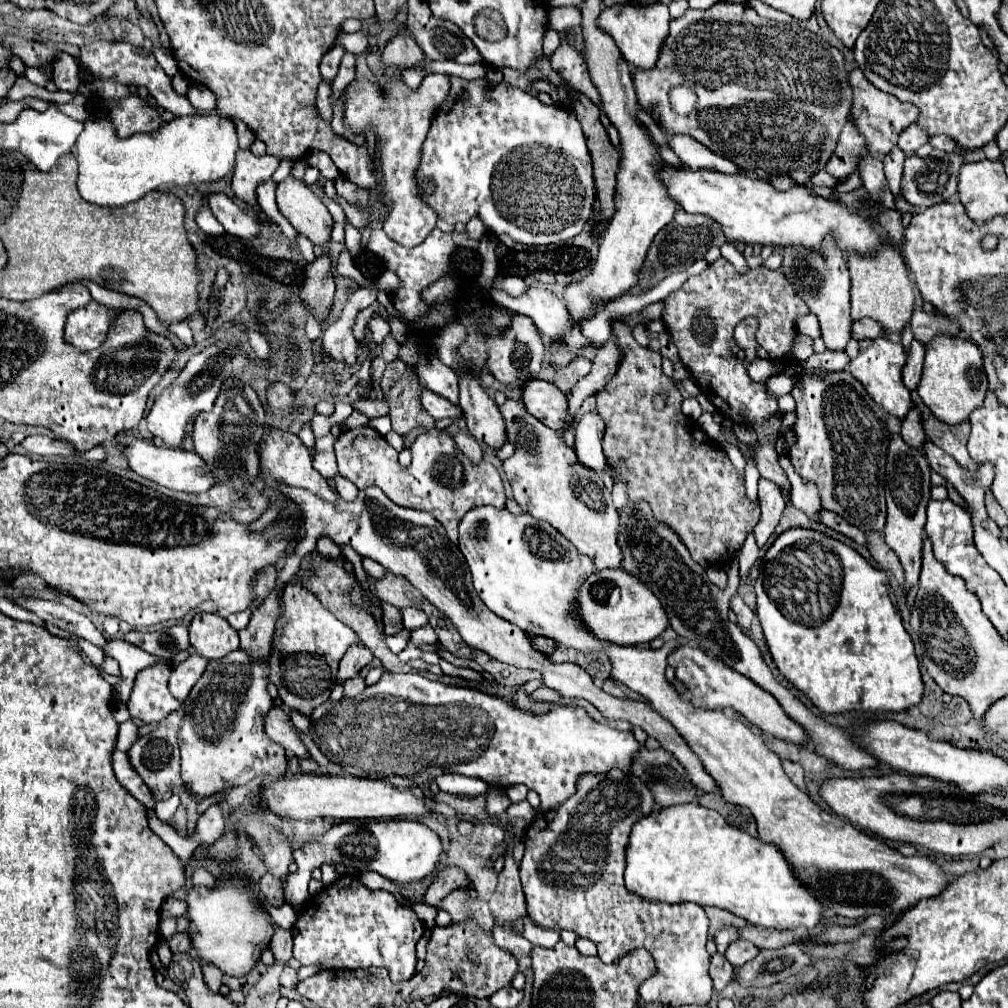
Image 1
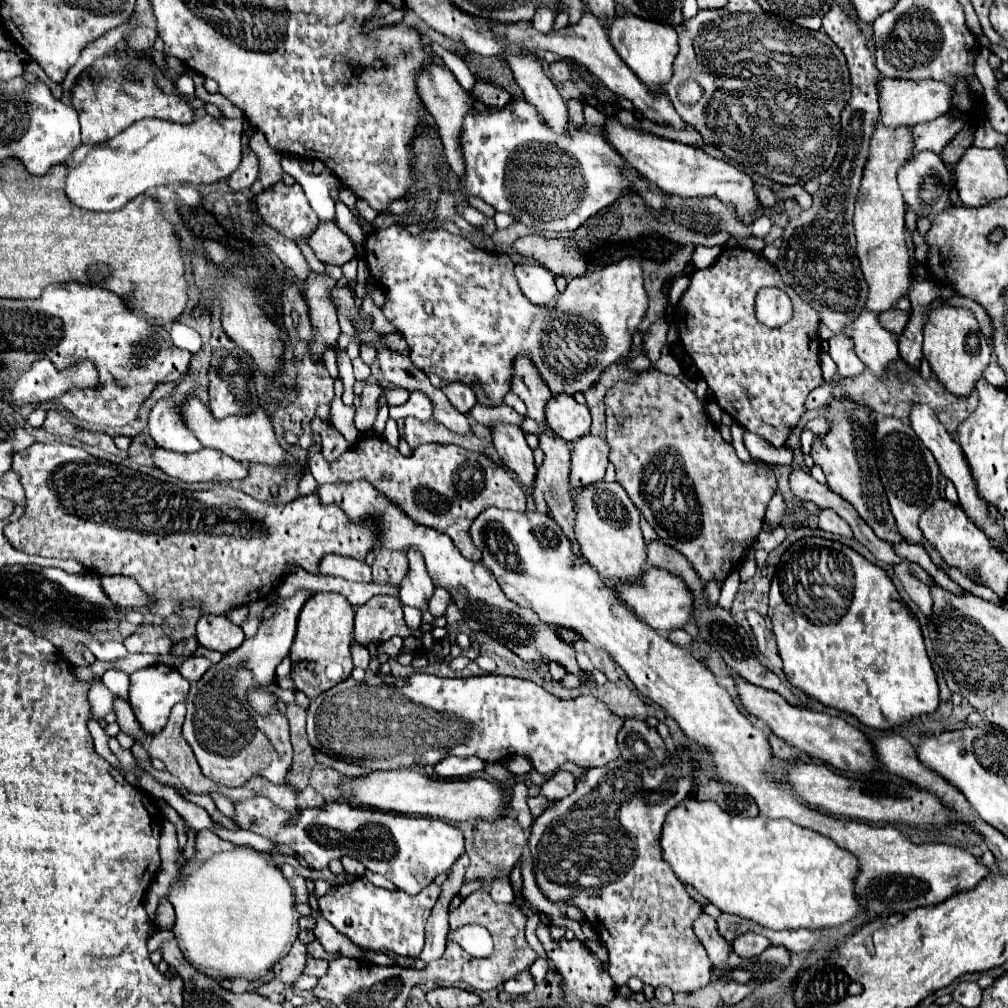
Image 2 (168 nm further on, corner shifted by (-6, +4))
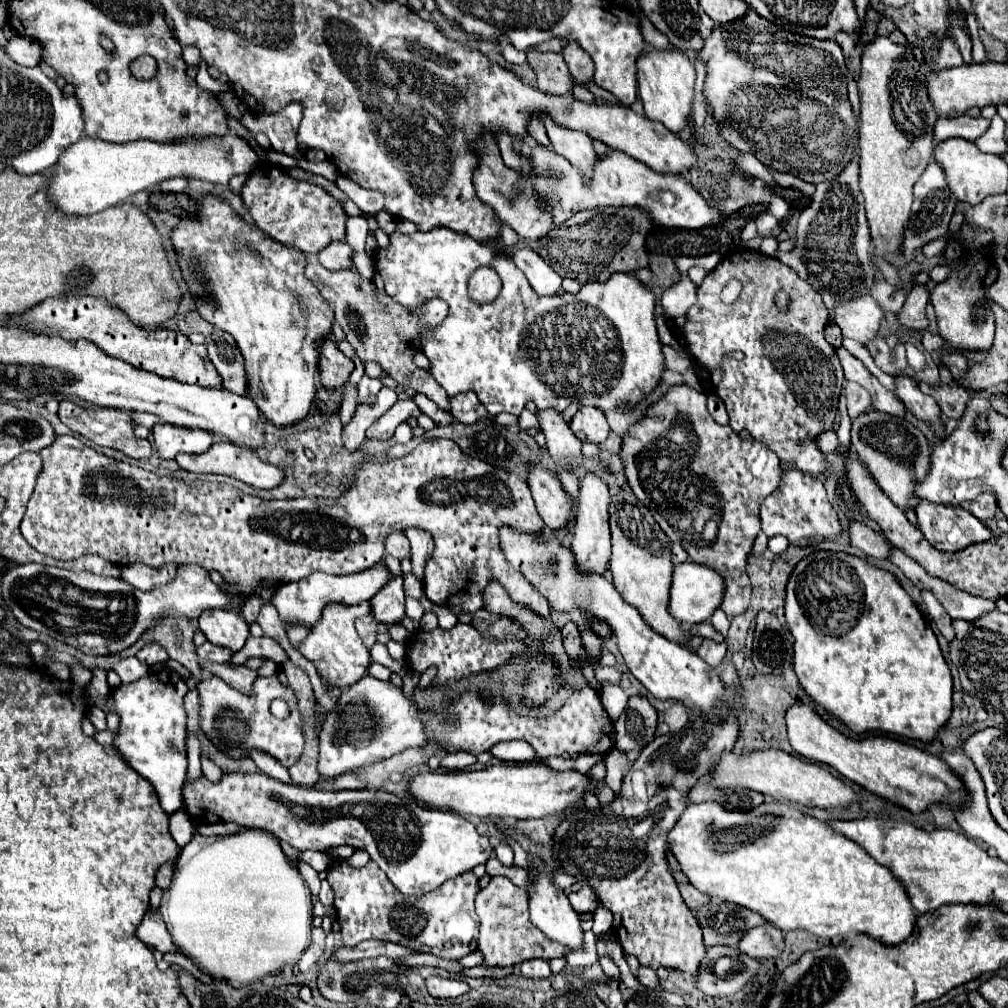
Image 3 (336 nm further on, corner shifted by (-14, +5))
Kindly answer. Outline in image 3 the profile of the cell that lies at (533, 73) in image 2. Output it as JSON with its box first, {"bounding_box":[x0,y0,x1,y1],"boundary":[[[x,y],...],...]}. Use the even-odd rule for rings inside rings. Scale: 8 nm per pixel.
{"bounding_box":[540,112,598,178],"boundary":[[[544,112],[540,114],[540,120],[544,122],[544,128],[548,132],[552,150],[562,154],[564,158],[568,158],[588,178],[588,174],[592,174],[592,166],[598,158],[592,148],[592,138],[588,134],[582,134],[580,130],[572,130],[572,128],[556,124]]]}

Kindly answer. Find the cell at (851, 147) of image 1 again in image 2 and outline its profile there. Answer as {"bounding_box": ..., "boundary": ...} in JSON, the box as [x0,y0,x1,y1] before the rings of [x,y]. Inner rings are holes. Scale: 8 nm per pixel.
{"bounding_box":[776,5,880,377],"boundary":[[[832,5],[832,9],[824,15],[822,29],[840,47],[840,51],[848,61],[852,99],[842,111],[842,135],[836,159],[832,167],[818,177],[818,191],[812,195],[812,207],[790,213],[788,225],[782,235],[782,247],[776,267],[784,283],[788,283],[788,287],[798,291],[798,295],[820,313],[820,321],[828,329],[836,331],[836,337],[828,341],[830,343],[828,353],[838,367],[838,375],[856,377],[864,371],[864,363],[860,363],[860,359],[856,357],[852,339],[848,339],[842,331],[848,323],[856,319],[856,315],[860,315],[868,295],[868,283],[856,259],[856,237],[854,237],[852,217],[854,217],[854,199],[868,157],[870,137],[874,131],[874,123],[878,121],[876,87],[880,71],[876,69],[876,59],[870,53],[862,31],[844,13],[840,5]]]}

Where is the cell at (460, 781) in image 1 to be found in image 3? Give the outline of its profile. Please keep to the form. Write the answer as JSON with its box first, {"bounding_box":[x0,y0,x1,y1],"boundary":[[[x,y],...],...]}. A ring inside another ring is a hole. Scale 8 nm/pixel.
{"bounding_box":[440,752,478,770],"boundary":[[[448,752],[442,758],[440,766],[446,768],[446,770],[464,770],[464,768],[468,768],[468,766],[472,766],[476,762],[478,762],[478,758],[474,754],[468,754],[468,752]]]}

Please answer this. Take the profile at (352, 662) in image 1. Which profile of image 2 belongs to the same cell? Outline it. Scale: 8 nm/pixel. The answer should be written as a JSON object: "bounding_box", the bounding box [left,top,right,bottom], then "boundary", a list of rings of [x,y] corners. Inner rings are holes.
{"bounding_box":[354,595,422,645],"boundary":[[[376,595],[368,603],[356,609],[356,623],[354,623],[354,639],[362,645],[370,641],[388,641],[390,637],[400,635],[402,639],[414,636],[422,639],[422,631],[410,631],[404,615],[402,603],[396,597]]]}

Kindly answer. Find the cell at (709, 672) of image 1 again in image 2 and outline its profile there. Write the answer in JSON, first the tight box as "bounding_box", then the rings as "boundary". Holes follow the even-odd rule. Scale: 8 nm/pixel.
{"bounding_box":[738,681,880,775],"boundary":[[[746,681],[738,683],[738,695],[740,695],[742,705],[752,715],[762,719],[778,737],[782,737],[788,745],[796,747],[798,751],[802,751],[814,759],[820,759],[840,771],[860,773],[860,775],[878,771],[880,765],[876,763],[876,755],[872,755],[872,743],[868,743],[868,737],[862,731],[848,725],[844,719],[826,715],[822,711],[812,711],[808,707],[798,707],[798,705],[792,707],[786,699],[782,699],[774,691],[754,687]]]}

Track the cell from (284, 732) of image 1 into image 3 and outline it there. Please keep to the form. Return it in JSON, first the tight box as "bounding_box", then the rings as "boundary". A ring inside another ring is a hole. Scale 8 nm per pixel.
{"bounding_box":[200,662,258,694],"boundary":[[[200,662],[202,670],[214,674],[214,676],[220,676],[226,684],[230,684],[232,688],[240,690],[242,694],[252,694],[252,686],[254,686],[254,680],[258,678],[256,672],[252,672],[250,668],[246,666],[236,666],[236,664],[212,664],[212,662]]]}

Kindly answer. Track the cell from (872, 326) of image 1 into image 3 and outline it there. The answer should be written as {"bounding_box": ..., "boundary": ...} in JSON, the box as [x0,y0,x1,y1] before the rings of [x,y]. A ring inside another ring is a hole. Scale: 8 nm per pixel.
{"bounding_box":[898,286,928,330],"boundary":[[[914,286],[908,292],[908,298],[906,298],[902,310],[898,312],[898,322],[910,330],[924,330],[928,326],[926,304],[928,304],[926,286]]]}

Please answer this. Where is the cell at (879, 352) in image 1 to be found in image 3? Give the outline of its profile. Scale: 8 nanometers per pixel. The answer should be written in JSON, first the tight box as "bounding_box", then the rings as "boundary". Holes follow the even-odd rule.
{"bounding_box":[834,296,884,346],"boundary":[[[872,296],[854,298],[836,306],[834,322],[840,326],[844,336],[860,342],[862,346],[880,338],[882,320],[884,312]]]}

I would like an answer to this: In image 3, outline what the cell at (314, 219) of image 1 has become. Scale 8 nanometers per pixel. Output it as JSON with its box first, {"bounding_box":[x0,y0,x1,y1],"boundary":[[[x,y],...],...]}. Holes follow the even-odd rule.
{"bounding_box":[318,242,354,270],"boundary":[[[330,242],[322,252],[318,252],[318,262],[328,270],[346,270],[352,266],[354,250],[348,242]]]}

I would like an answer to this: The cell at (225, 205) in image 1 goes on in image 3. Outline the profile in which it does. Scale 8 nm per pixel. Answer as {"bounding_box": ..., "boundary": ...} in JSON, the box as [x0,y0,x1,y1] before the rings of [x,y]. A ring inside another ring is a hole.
{"bounding_box":[306,256,450,412],"boundary":[[[312,256],[308,258],[306,278],[312,284],[316,284],[316,288],[324,296],[324,300],[330,304],[336,322],[342,326],[346,340],[354,346],[356,356],[362,362],[368,362],[368,360],[378,362],[382,366],[382,370],[388,376],[392,376],[398,384],[410,386],[416,392],[426,394],[432,402],[436,402],[438,408],[450,412],[450,398],[448,398],[448,394],[444,394],[444,388],[432,378],[432,374],[428,374],[426,370],[418,368],[412,362],[414,352],[420,350],[420,330],[424,326],[436,326],[438,322],[442,322],[446,318],[448,304],[444,300],[436,298],[436,300],[426,302],[418,310],[404,310],[400,304],[392,302],[392,298],[388,298],[384,292],[380,292],[372,280],[366,280],[360,274],[354,274],[352,270],[332,272],[332,270],[320,266],[320,262]]]}

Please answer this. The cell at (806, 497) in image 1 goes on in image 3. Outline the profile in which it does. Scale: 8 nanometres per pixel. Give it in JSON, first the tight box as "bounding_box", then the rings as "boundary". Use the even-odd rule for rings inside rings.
{"bounding_box":[848,522,888,558],"boundary":[[[850,522],[848,528],[848,536],[850,536],[850,544],[860,548],[862,552],[866,552],[872,558],[886,558],[888,556],[888,542],[882,534],[876,534],[874,530],[870,530],[868,526],[860,524],[860,522]]]}

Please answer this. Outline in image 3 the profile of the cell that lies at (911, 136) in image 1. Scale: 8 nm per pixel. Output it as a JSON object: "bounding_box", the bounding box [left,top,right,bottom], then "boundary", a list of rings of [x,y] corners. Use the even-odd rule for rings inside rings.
{"bounding_box":[934,114,990,146],"boundary":[[[966,114],[958,116],[958,118],[938,118],[936,126],[934,126],[934,146],[938,146],[940,142],[946,142],[948,138],[964,138],[964,140],[976,140],[978,136],[984,134],[984,130],[988,128],[990,120],[986,118],[970,118]]]}

